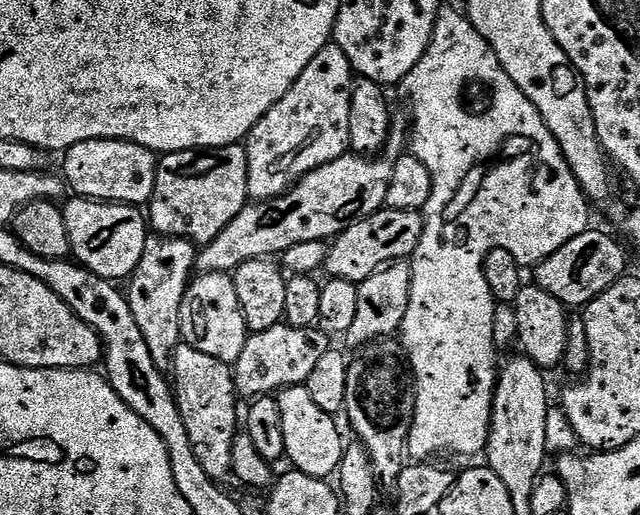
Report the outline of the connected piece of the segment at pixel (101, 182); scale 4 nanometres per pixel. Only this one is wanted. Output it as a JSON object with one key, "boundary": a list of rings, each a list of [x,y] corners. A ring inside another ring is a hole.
{"boundary":[[[122,139],[83,141],[79,145],[71,145],[71,149],[63,153],[62,159],[65,159],[61,163],[62,169],[65,170],[63,179],[74,196],[96,199],[98,203],[128,203],[131,207],[141,207],[153,198],[158,156],[143,145],[135,145]]]}

